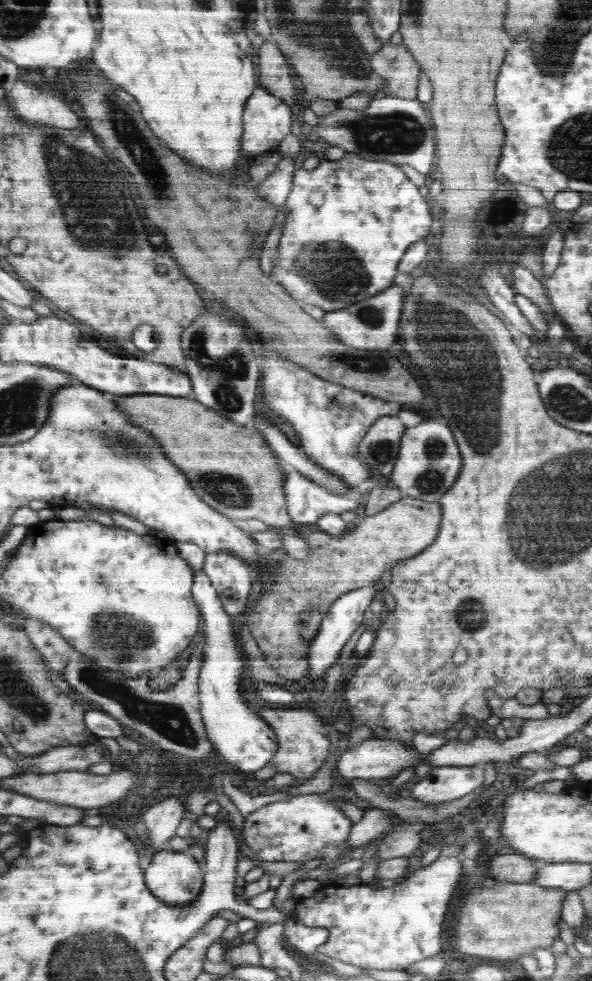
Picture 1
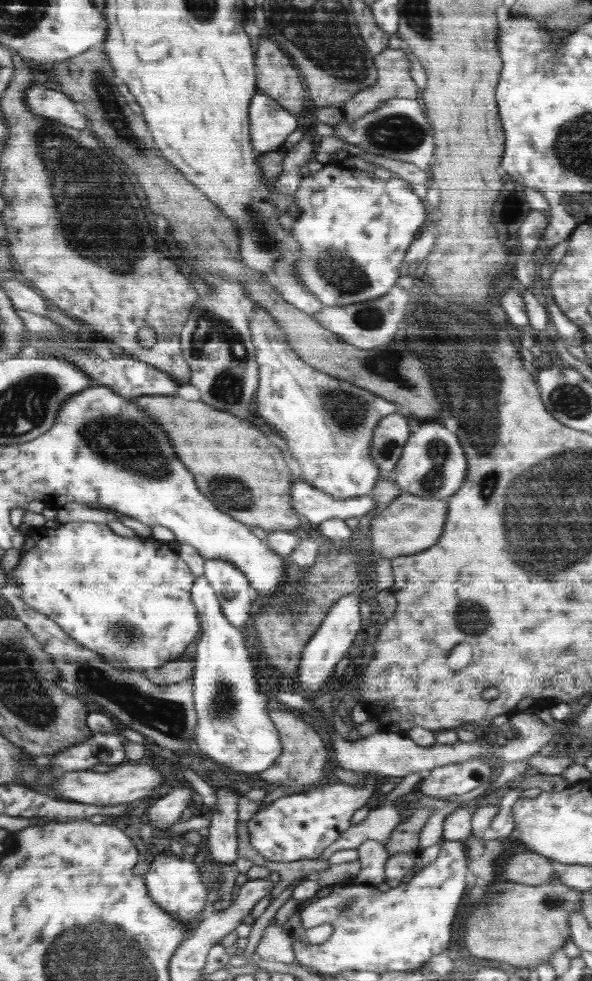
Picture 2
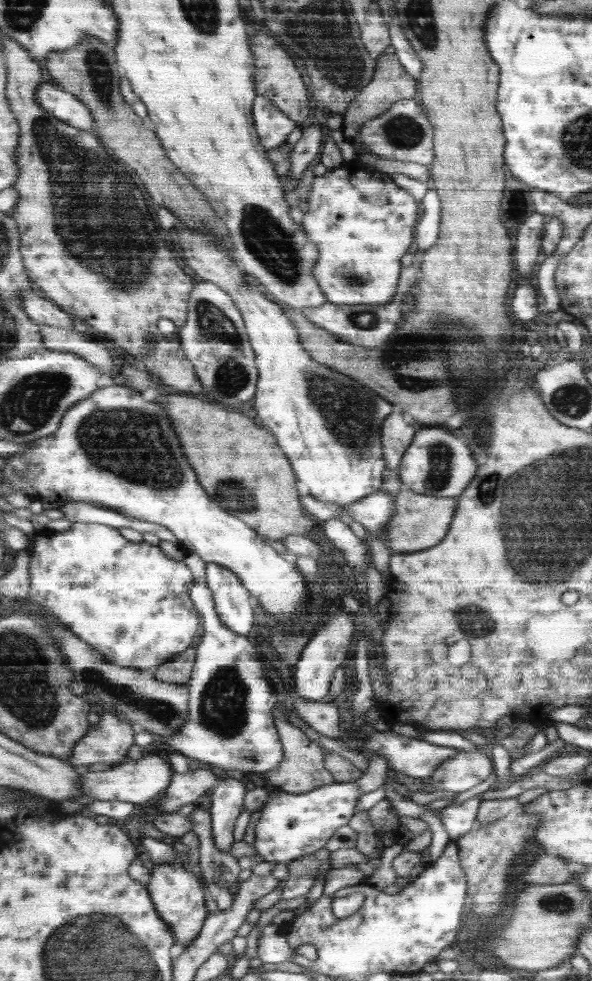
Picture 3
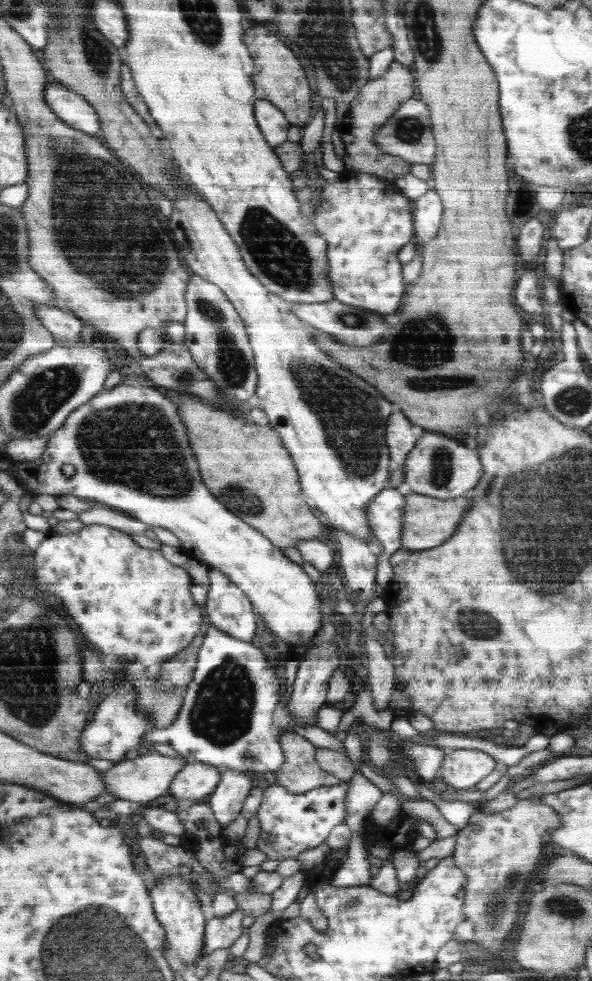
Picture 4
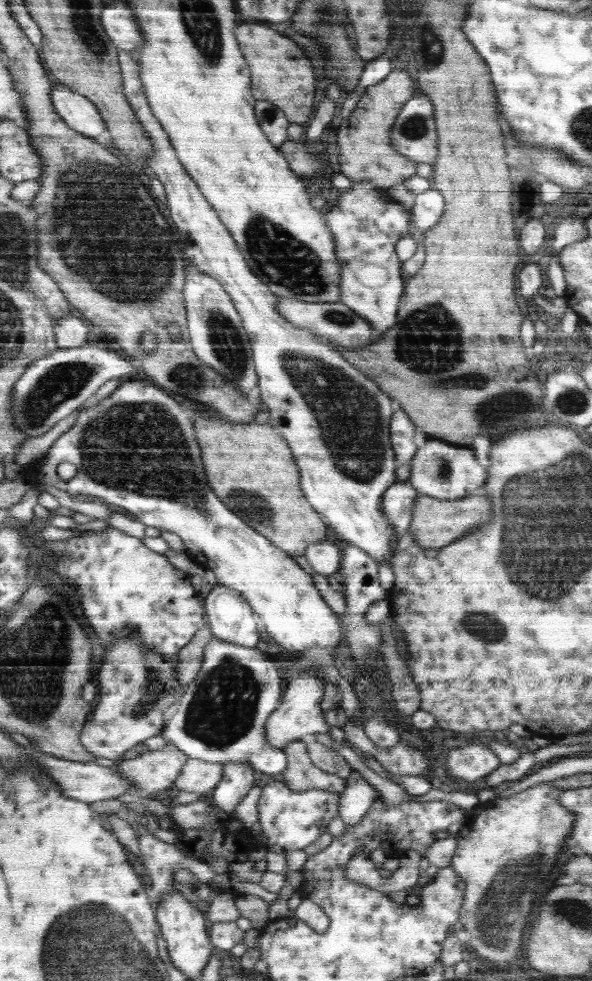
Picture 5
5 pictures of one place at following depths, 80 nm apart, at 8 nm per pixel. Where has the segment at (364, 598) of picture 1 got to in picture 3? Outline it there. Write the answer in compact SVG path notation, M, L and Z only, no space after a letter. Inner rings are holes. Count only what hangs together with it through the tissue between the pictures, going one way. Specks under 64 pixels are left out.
M346 607L338 608L338 614L334 614L324 628L318 631L304 649L300 660L297 662L296 673L294 674L294 687L296 695L308 699L309 701L325 700L324 696L330 690L330 682L334 676L334 670L343 664L342 660L347 657L348 646L352 640L352 632L354 632L353 615Z

